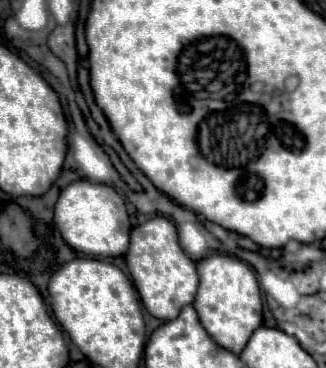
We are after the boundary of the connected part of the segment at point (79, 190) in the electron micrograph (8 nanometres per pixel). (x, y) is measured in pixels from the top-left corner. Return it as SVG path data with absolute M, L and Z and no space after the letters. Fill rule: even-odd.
M77 180L65 186L55 204L55 224L65 242L87 256L123 256L129 246L129 216L123 198L107 184Z

